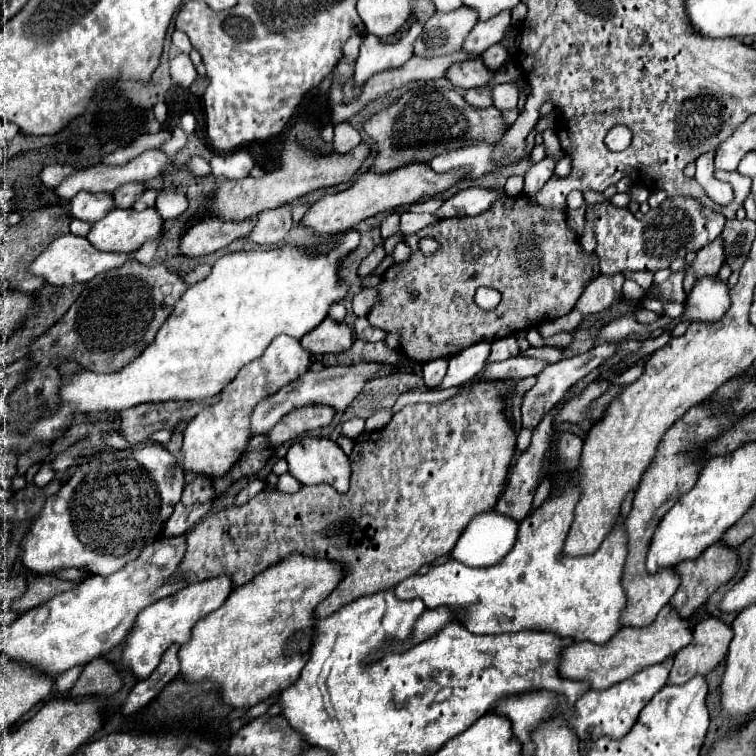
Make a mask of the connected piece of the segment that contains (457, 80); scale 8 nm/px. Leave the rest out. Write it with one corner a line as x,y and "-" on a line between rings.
479,57
461,61
461,63
453,63
445,71
445,79
449,79
455,87
463,87
463,89
483,87
491,77
493,77
493,73
483,65
483,61

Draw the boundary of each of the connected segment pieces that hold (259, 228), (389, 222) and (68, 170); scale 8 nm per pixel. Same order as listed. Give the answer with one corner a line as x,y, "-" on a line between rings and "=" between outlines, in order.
291,205
261,211
257,217
253,217
253,231
247,233
243,239
255,241
259,245
275,245
287,235
289,229
291,229
=
391,213
381,223
381,239
387,239
387,237
391,237
395,233
399,233
399,215
=
47,165
43,171
41,171
41,181
47,185
47,187
57,187
59,181
67,175
73,173
73,167
71,165

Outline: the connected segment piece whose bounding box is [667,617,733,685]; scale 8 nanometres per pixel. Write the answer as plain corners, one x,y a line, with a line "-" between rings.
709,617
695,625
693,641
673,657
669,685
683,685
695,675
707,675
727,655
733,631
719,619

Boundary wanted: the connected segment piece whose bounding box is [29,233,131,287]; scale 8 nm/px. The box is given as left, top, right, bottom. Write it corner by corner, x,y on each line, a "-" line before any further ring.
61,235
57,237
53,243
49,243
39,255
37,259
31,263
29,271
37,277
43,277
47,283
51,285
75,285
75,283
85,283
89,279
93,279
99,273
105,273
109,269
121,267
127,259
131,259
131,255
123,255
123,253
103,253
99,249
95,249
85,237
77,237
77,235

